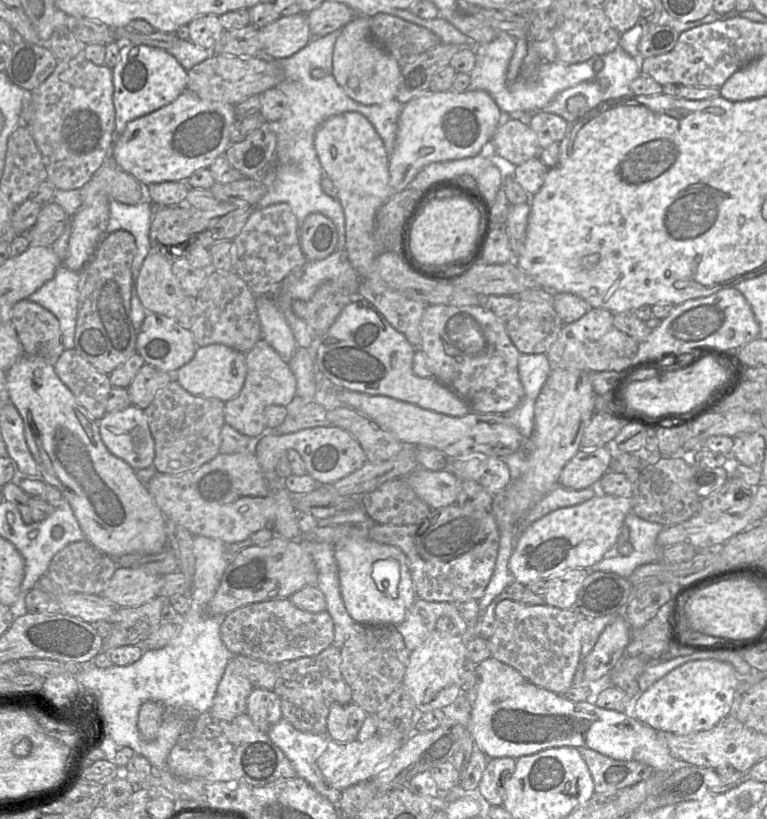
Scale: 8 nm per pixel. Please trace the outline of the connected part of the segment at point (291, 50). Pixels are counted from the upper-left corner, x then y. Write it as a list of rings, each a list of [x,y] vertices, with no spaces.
[[[302,12],[281,16],[271,24],[259,28],[261,54],[257,56],[270,59],[287,58],[304,48],[313,38],[306,14]]]

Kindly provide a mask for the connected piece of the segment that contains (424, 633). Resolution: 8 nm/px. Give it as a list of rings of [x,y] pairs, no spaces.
[[[417,597],[405,619],[396,625],[409,652],[412,652],[424,642],[435,630],[436,622],[442,616],[449,617],[453,621],[457,634],[462,636],[465,643],[477,637],[474,633],[474,624],[470,624],[464,619],[459,611],[458,604],[431,602]]]

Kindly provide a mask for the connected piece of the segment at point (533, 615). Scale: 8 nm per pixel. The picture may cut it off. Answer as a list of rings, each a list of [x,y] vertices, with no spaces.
[[[503,600],[496,607],[495,632],[488,639],[491,656],[516,669],[531,683],[563,693],[571,688],[590,619],[572,609]]]

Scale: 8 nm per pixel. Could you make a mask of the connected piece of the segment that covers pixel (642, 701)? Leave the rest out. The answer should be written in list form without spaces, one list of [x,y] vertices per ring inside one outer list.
[[[715,659],[687,662],[652,684],[638,699],[636,719],[659,732],[677,735],[709,730],[735,709],[739,676],[734,668]]]

